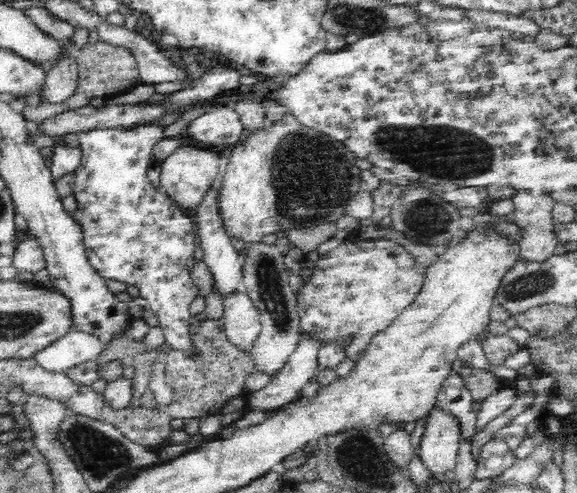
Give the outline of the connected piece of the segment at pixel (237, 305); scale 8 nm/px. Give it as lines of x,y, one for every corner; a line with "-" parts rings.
242,286
224,296
223,307
221,319
225,325
227,339
249,355
251,343
261,328
259,310

